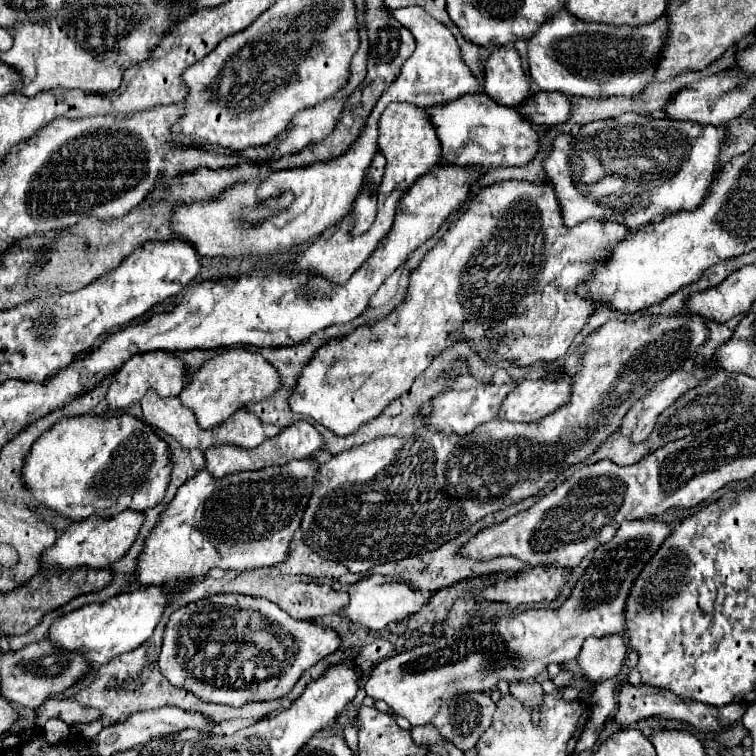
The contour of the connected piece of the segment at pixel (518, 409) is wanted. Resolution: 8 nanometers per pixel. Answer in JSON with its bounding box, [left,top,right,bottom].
[498,378,572,422]

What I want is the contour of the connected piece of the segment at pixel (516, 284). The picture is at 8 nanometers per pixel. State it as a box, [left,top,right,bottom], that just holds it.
[288,180,628,436]

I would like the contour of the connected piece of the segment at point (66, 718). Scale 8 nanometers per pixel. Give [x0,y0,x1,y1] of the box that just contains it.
[38,698,102,726]

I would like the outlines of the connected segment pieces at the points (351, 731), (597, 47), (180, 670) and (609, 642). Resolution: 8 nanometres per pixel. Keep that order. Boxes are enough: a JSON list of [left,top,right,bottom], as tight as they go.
[[344,724,358,752],[528,8,668,98],[158,594,342,706],[578,634,628,682]]

